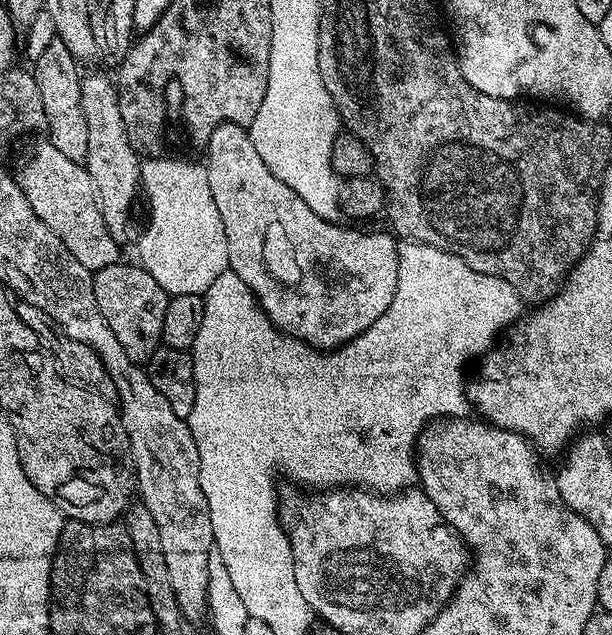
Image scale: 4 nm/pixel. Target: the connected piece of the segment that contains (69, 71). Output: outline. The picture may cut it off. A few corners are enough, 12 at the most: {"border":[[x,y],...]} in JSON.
{"border":[[57,38],[34,74],[46,135],[70,161],[86,157],[78,61]]}

